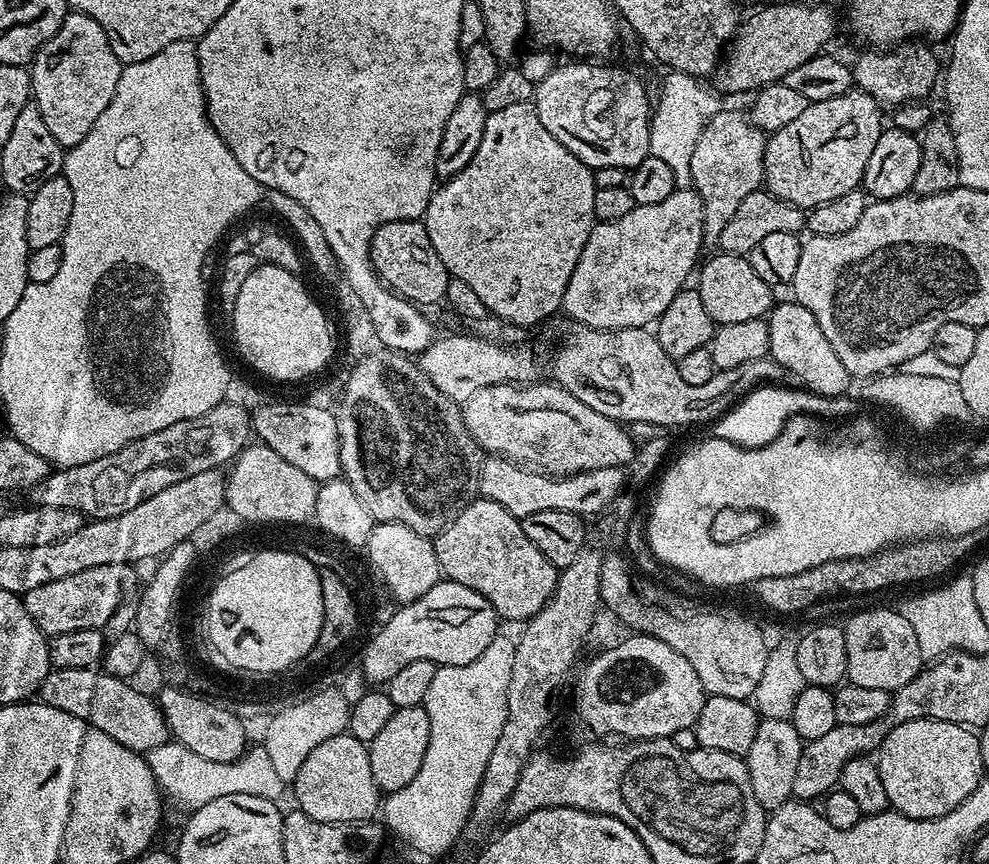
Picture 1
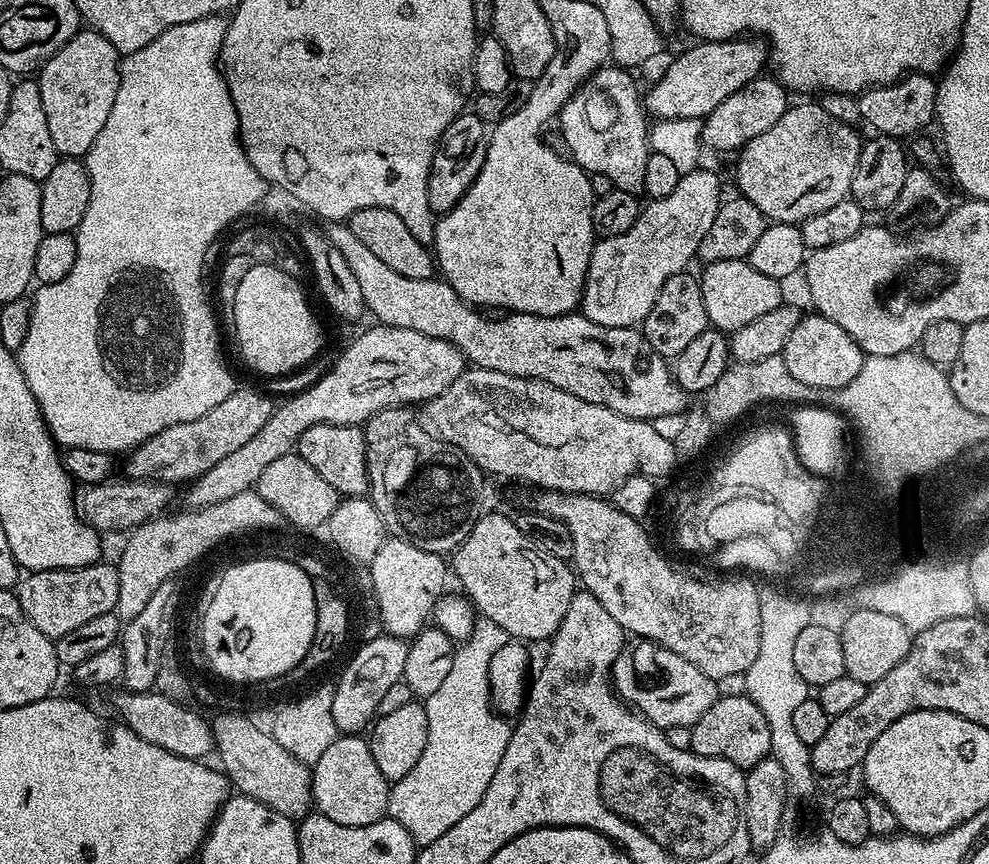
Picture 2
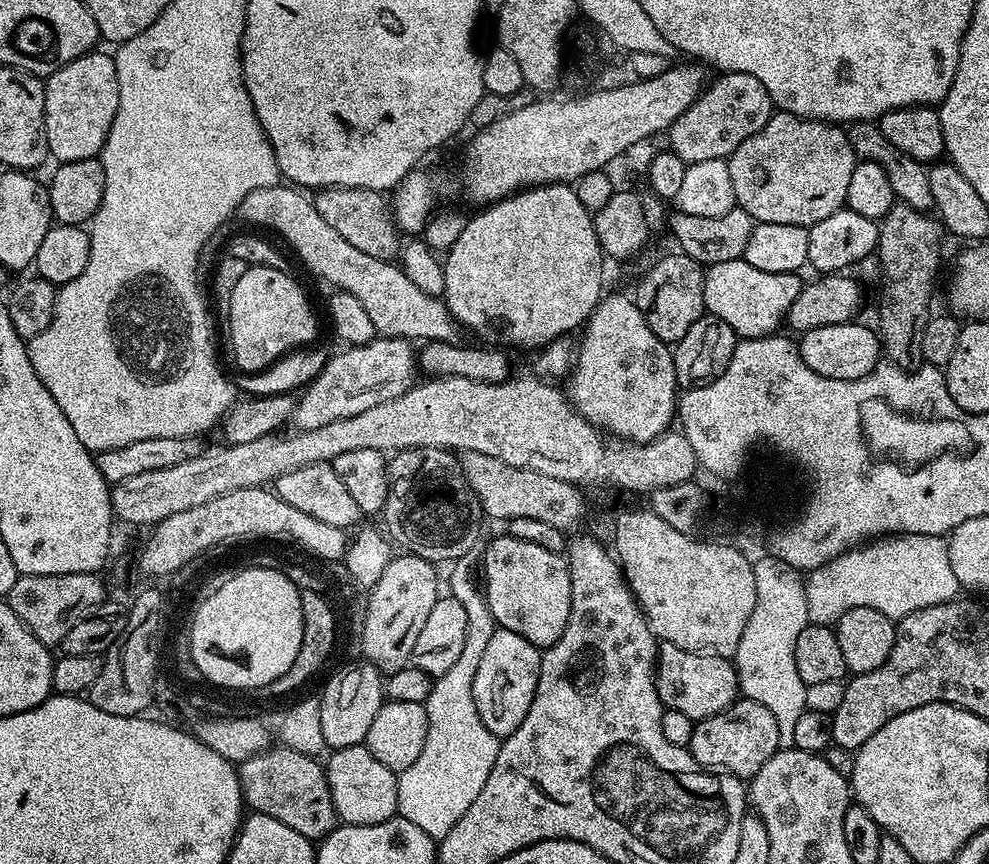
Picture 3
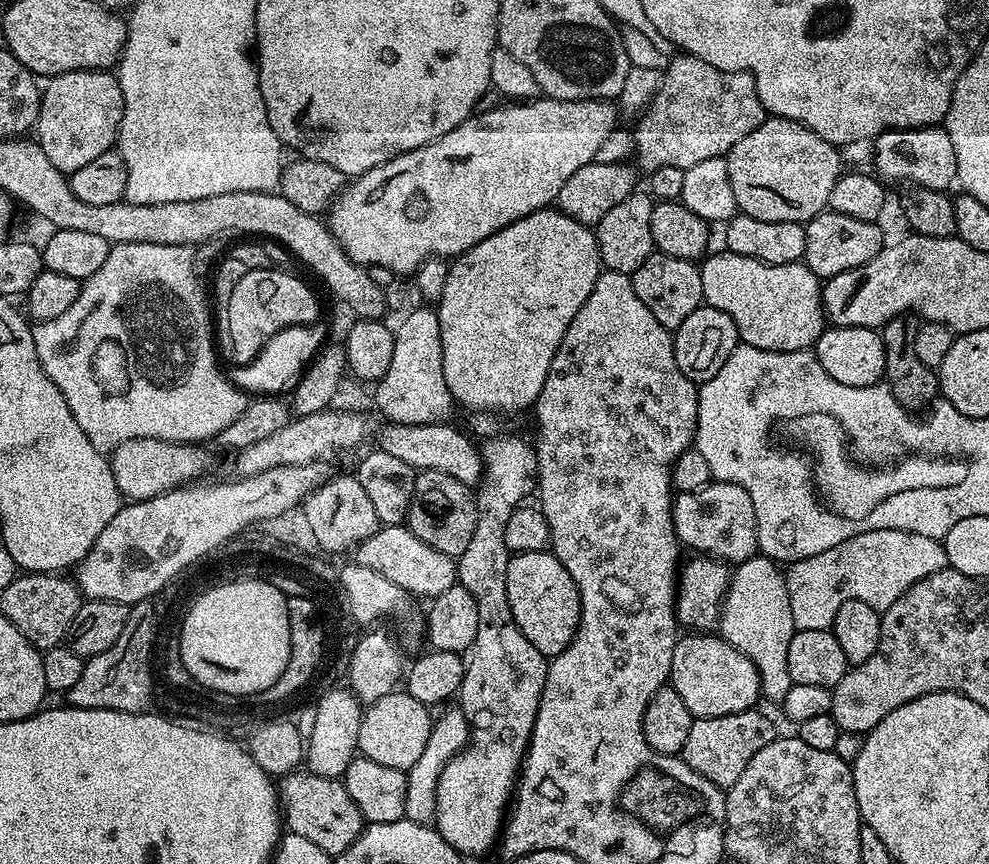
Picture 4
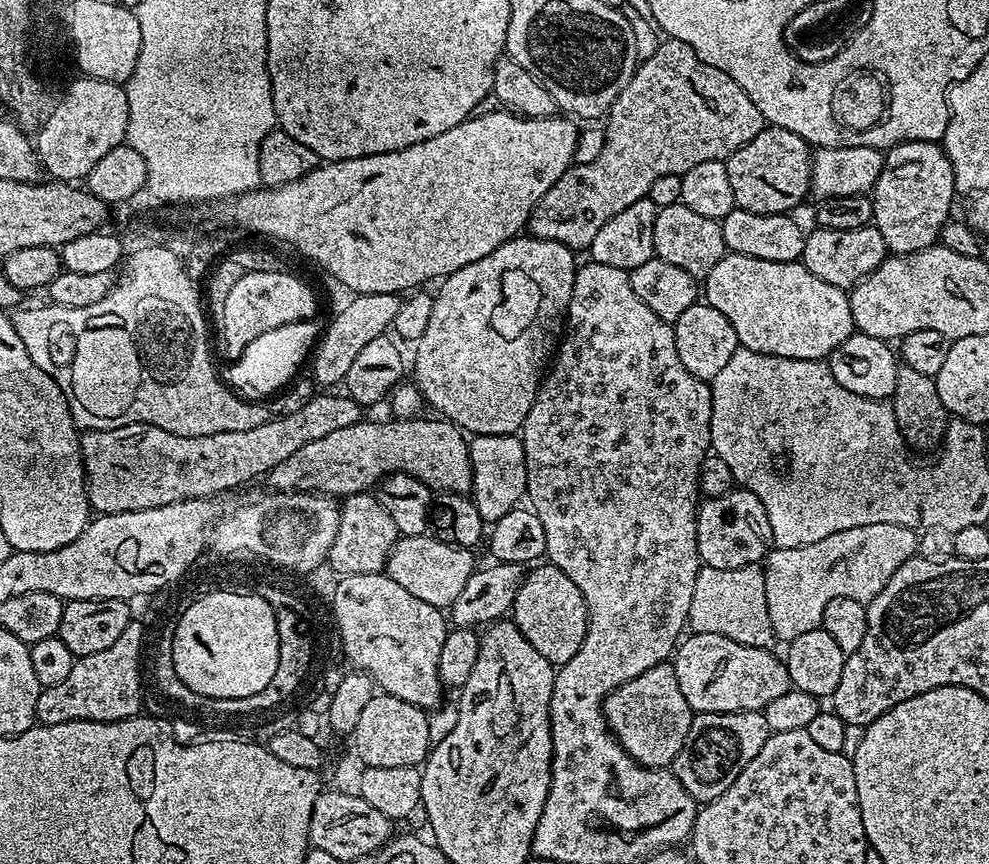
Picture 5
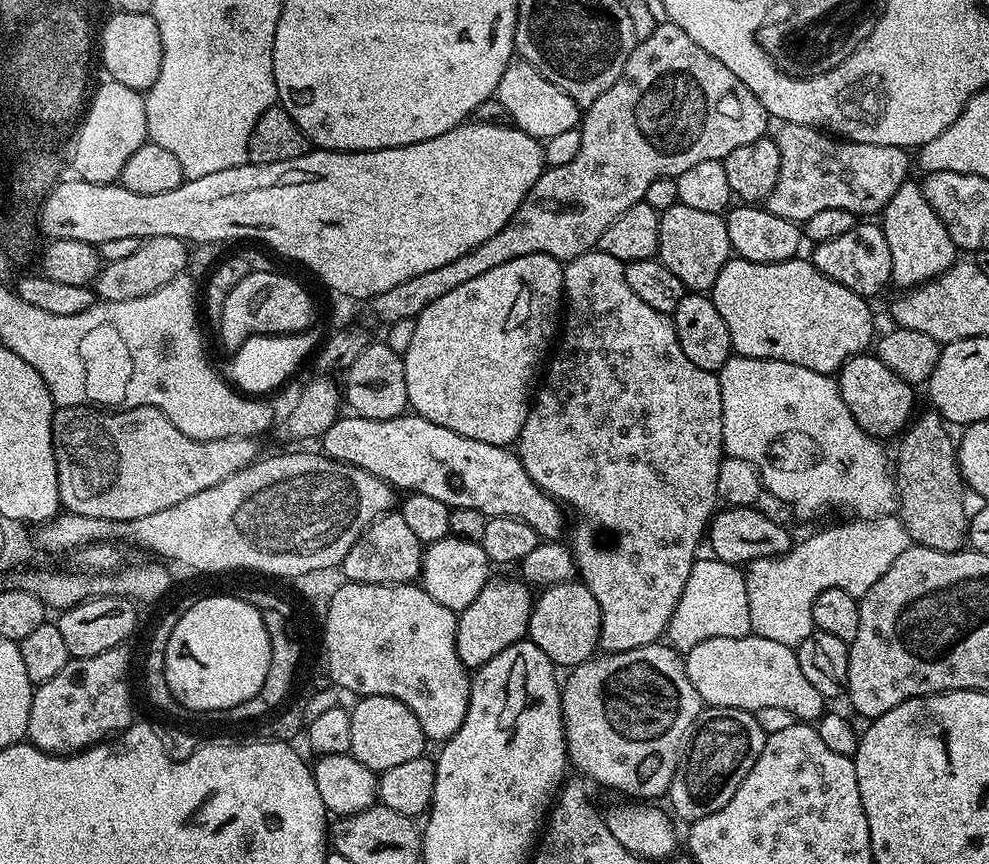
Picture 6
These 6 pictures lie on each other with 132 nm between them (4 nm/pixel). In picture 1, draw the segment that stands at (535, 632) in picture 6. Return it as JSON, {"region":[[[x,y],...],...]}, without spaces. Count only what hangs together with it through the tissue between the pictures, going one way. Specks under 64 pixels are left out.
{"region":[[[483,498],[473,500],[449,520],[446,527],[434,537],[432,545],[441,573],[462,586],[470,586],[470,590],[478,590],[478,594],[482,594],[482,598],[494,606],[497,617],[527,622],[548,605],[556,589],[558,569],[542,554],[542,550],[538,550],[538,546],[534,546],[534,542],[530,542],[530,538],[526,538],[520,520],[498,502]]]}

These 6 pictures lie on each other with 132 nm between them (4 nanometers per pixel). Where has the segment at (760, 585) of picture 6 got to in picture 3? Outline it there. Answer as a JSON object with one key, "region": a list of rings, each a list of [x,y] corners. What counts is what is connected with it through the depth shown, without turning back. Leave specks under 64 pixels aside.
{"region":[[[892,534],[850,548],[826,561],[807,573],[804,589],[809,621],[832,626],[846,610],[858,606],[870,606],[870,610],[878,610],[878,614],[886,614],[893,622],[899,622],[914,610],[957,599],[961,586],[950,567],[945,537]]]}

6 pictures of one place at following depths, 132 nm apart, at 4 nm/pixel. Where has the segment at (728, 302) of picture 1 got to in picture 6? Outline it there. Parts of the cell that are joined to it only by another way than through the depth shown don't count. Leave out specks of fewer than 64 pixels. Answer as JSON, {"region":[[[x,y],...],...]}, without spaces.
{"region":[[[729,258],[726,262],[726,266],[722,266],[722,270],[714,282],[710,295],[714,306],[718,310],[718,314],[722,314],[722,322],[726,322],[726,330],[730,330],[732,350],[737,356],[794,362],[794,366],[806,366],[806,370],[814,370],[818,374],[832,376],[833,374],[839,373],[841,366],[843,366],[850,357],[867,353],[874,344],[872,331],[875,330],[876,324],[872,321],[872,308],[868,305],[871,303],[869,303],[865,297],[854,294],[854,290],[846,290],[846,286],[842,286],[838,282],[826,278],[826,274],[819,272],[819,270],[813,266],[811,259],[808,258],[783,260],[777,264],[759,264],[758,262],[750,262],[749,260]]]}

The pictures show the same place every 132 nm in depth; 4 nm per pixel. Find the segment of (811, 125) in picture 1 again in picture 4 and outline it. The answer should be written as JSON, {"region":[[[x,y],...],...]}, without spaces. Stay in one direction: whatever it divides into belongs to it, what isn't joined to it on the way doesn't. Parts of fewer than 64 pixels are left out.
{"region":[[[769,115],[758,130],[746,134],[742,142],[734,142],[727,154],[737,209],[758,218],[758,222],[807,224],[828,208],[830,190],[842,174],[840,152],[837,145],[826,142],[797,120]]]}

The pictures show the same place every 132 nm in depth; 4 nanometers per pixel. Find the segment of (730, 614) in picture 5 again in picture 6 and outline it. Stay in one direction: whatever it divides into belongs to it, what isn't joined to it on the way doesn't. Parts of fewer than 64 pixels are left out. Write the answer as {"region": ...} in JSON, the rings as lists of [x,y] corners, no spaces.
{"region":[[[715,558],[707,559],[697,559],[693,564],[690,578],[686,578],[686,590],[682,590],[682,598],[678,598],[678,606],[674,606],[674,614],[668,623],[667,643],[681,654],[698,646],[698,642],[706,642],[706,638],[742,638],[752,632],[750,602],[746,602],[744,568]]]}

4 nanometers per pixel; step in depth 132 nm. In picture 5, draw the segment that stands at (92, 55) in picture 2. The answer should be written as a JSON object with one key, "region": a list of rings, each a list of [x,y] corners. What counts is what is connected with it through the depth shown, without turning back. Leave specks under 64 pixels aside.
{"region":[[[79,79],[55,101],[34,136],[43,171],[56,182],[83,181],[94,170],[98,158],[125,143],[128,134],[127,91],[109,80]]]}

